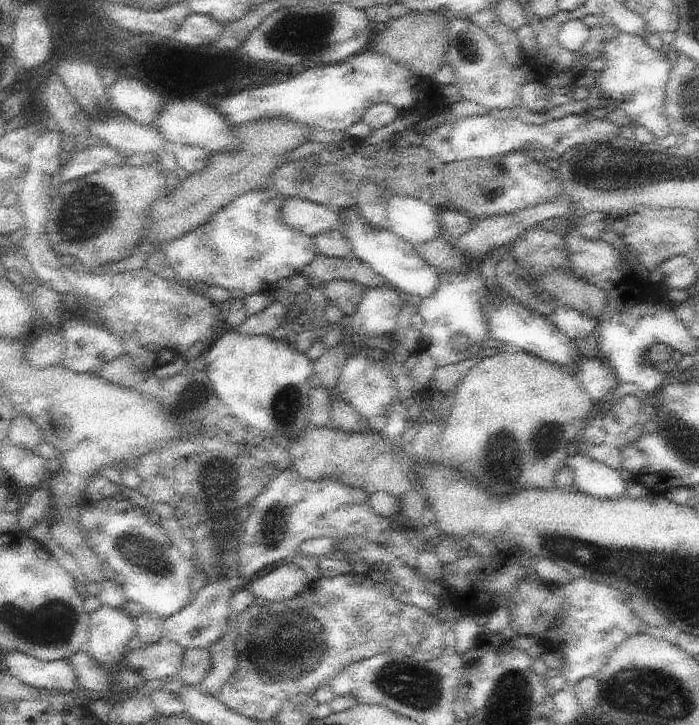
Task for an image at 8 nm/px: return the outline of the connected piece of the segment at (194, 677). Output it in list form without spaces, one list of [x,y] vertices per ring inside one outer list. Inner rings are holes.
[[[186,649],[182,666],[176,678],[183,685],[202,684],[212,670],[212,654],[209,649]]]

